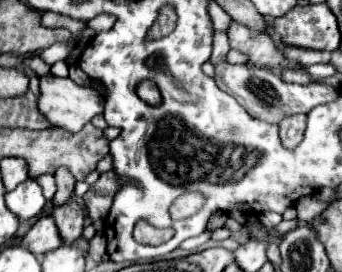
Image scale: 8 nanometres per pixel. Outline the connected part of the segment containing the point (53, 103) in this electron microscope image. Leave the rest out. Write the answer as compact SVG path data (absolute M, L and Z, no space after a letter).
M52 74L40 76L40 96L38 96L38 110L40 114L46 116L46 120L56 126L64 128L68 132L78 132L82 130L84 124L88 124L96 114L102 114L102 98L98 96L96 90L90 86L78 86L70 78L58 78Z

